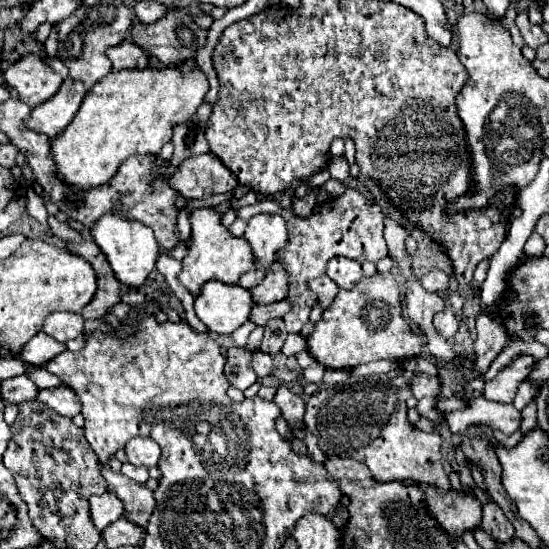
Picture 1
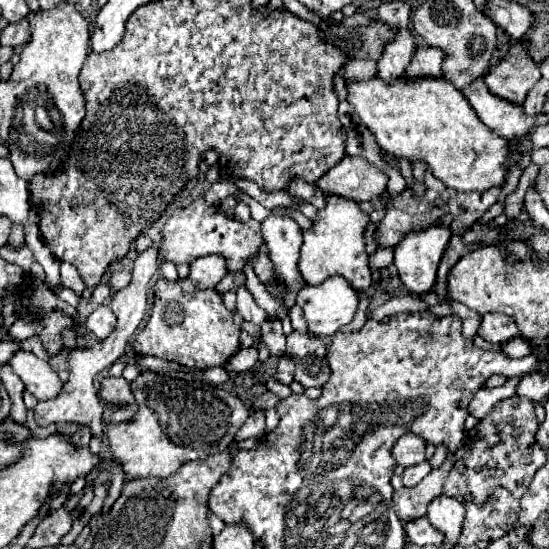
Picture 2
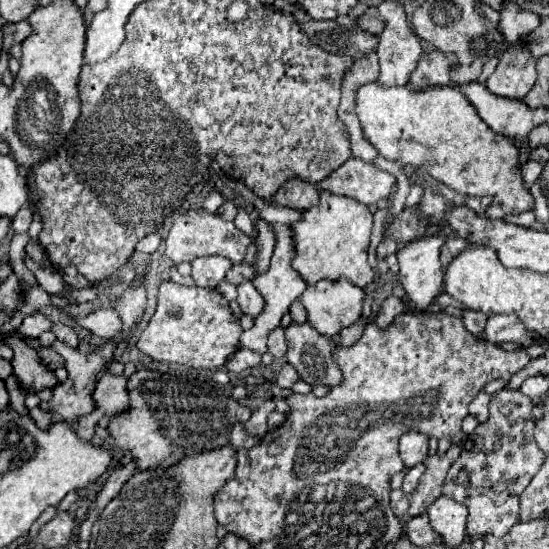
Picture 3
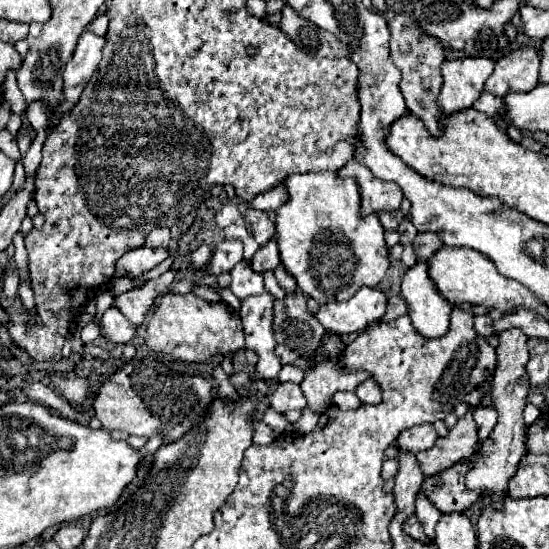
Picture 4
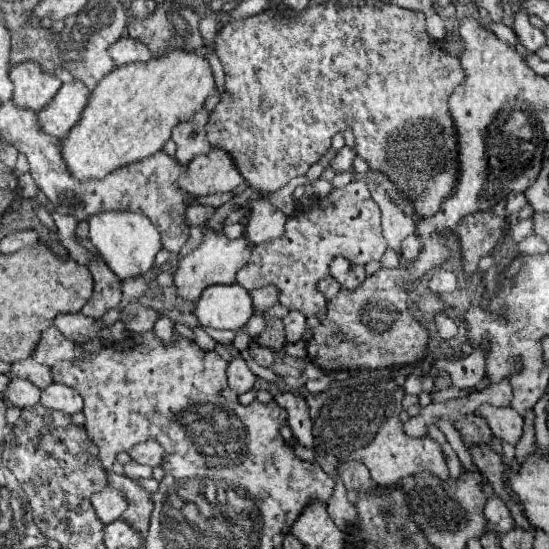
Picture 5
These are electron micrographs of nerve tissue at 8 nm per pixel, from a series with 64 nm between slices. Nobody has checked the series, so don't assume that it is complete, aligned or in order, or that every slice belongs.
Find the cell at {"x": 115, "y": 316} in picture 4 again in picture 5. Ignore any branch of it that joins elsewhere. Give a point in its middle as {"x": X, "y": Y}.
{"x": 447, "y": 328}

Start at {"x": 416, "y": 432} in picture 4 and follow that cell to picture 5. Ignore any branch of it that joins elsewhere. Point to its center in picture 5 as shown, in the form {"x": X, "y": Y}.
{"x": 151, "y": 454}

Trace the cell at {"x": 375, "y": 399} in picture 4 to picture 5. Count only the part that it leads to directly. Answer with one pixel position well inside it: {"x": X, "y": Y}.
{"x": 239, "y": 377}

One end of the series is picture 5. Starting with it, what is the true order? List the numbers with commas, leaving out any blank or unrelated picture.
5, 1, 2, 3, 4

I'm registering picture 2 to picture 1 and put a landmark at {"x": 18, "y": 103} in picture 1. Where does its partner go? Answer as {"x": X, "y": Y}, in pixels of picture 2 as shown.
{"x": 530, "y": 103}

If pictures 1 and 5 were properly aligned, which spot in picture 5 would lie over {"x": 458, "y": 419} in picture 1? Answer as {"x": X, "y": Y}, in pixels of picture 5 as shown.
{"x": 458, "y": 419}

